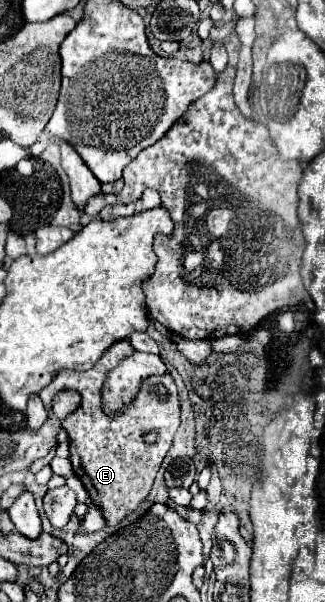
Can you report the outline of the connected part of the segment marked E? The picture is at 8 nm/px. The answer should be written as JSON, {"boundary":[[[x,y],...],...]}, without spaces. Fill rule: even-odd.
{"boundary":[[[119,341],[89,371],[57,373],[51,385],[47,385],[39,393],[45,405],[51,405],[53,395],[61,389],[75,389],[83,397],[81,407],[71,413],[71,417],[67,415],[67,419],[63,419],[63,429],[67,431],[71,445],[69,459],[73,463],[75,475],[85,483],[91,501],[101,509],[107,525],[111,527],[121,523],[129,513],[133,513],[149,495],[155,473],[159,471],[161,461],[171,449],[181,415],[177,385],[169,373],[149,377],[125,415],[113,419],[103,415],[103,411],[99,409],[99,389],[103,387],[107,373],[115,365],[119,365],[119,361],[123,361],[129,353],[129,341]]]}

